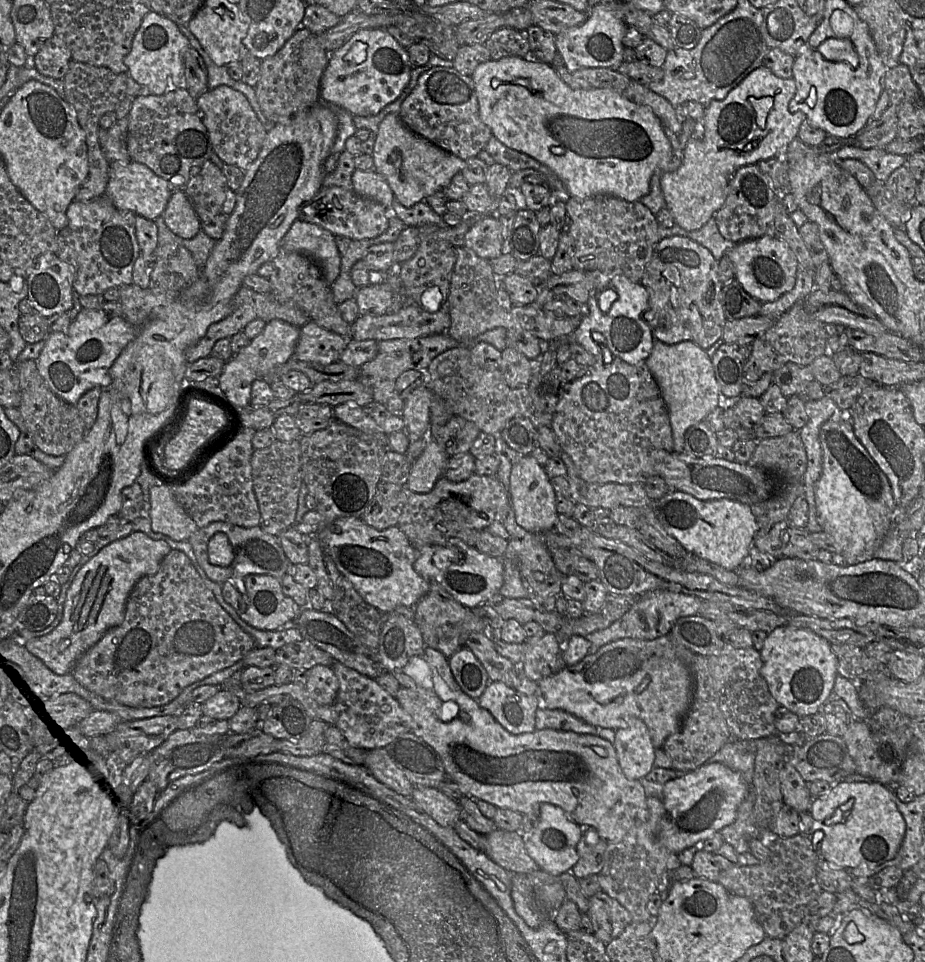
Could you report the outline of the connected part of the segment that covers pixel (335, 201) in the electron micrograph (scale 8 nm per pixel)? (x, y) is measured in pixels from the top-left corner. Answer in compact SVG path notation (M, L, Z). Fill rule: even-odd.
M332 186L322 188L312 200L306 203L301 209L299 219L315 224L334 236L363 240L382 235L389 227L390 216L390 212L382 204L359 196L353 190Z

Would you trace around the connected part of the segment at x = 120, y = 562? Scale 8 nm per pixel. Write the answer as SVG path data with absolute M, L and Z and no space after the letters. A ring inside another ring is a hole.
M134 531L128 536L115 540L103 547L95 556L80 563L72 569L69 579L62 584L57 597L60 612L63 613L60 624L50 633L31 638L25 647L40 658L50 669L58 674L72 671L79 658L97 643L107 631L121 624L125 617L128 596L134 585L142 577L155 574L164 557L172 548L163 540L155 540L140 531Z

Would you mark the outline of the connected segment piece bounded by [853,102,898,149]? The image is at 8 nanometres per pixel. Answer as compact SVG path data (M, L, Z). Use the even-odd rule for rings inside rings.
M889 102L888 107L884 110L882 115L877 119L871 119L868 125L862 130L862 132L856 136L856 140L854 141L853 144L864 149L872 148L884 149L894 139L898 138L897 131L898 131L897 110L895 106L891 106Z

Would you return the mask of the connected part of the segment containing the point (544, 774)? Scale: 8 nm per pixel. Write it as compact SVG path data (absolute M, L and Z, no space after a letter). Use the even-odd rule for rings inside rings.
M426 646L422 655L413 656L406 663L407 688L400 687L396 696L403 710L410 716L412 721L412 733L421 738L441 759L445 773L452 778L461 788L464 796L474 800L482 800L497 808L510 809L523 815L531 813L535 807L540 807L543 803L561 808L568 817L575 823L584 827L594 828L601 838L608 843L616 843L622 840L625 835L639 822L648 820L648 810L646 806L646 795L640 780L628 780L623 774L617 759L614 746L607 740L595 735L577 734L573 732L563 732L552 729L536 730L532 733L513 735L505 730L485 709L481 708L476 699L470 698L458 686L453 678L451 669L446 657L441 651Z

